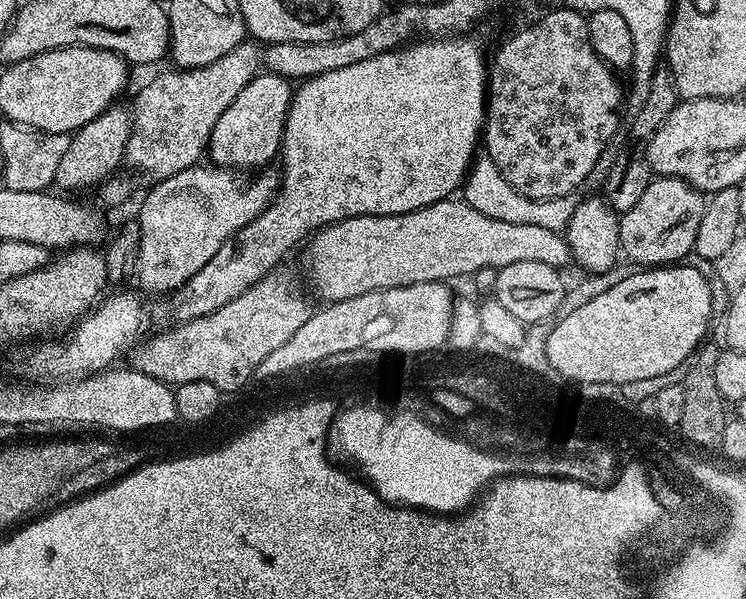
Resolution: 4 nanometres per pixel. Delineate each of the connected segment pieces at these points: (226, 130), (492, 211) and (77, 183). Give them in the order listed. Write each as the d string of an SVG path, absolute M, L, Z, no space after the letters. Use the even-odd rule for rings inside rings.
M257 74L244 87L242 94L222 110L222 118L214 122L207 155L218 168L229 170L260 170L277 159L284 136L284 123L290 110L294 88L282 76Z
M480 154L472 161L472 167L462 185L462 199L465 204L474 206L478 214L486 214L486 218L494 218L498 222L514 222L518 226L542 226L545 230L563 233L568 227L570 218L574 218L574 210L578 203L576 192L558 198L535 200L526 198L526 194L518 194L506 178L502 178L502 170L494 166L487 154Z
M113 106L107 108L98 118L94 118L90 122L86 122L86 126L82 126L78 131L71 133L68 145L66 146L66 154L62 154L62 162L58 162L58 170L56 171L55 187L60 190L68 190L64 188L90 188L99 186L113 175L112 172L124 159L124 151L126 150L126 142L132 133L132 113L127 107Z

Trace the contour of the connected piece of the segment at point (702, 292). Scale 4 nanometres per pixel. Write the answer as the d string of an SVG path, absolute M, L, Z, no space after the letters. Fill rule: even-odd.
M680 262L675 266L652 266L647 270L636 270L633 276L624 276L617 284L612 284L608 289L597 291L594 298L586 306L576 310L574 314L557 319L548 334L548 362L567 382L573 385L586 383L616 383L624 384L628 382L641 381L642 378L657 377L658 374L669 373L679 363L689 359L696 349L701 347L704 335L708 332L708 323L712 320L712 288L708 285L708 280L696 268L691 268L688 262Z

